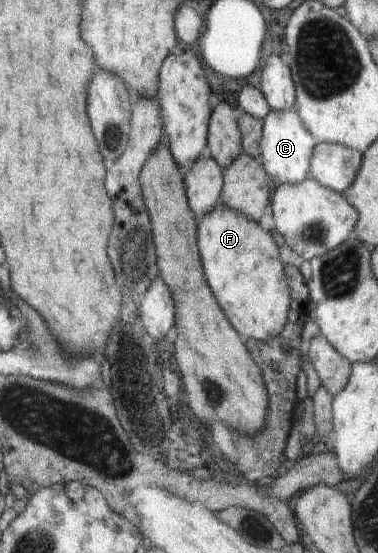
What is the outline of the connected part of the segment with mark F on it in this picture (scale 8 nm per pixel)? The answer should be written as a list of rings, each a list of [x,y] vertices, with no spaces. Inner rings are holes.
[[[221,202],[213,210],[205,212],[205,216],[198,221],[197,244],[207,284],[229,324],[243,334],[245,340],[251,338],[259,342],[271,342],[282,334],[287,322],[291,296],[275,242],[276,236],[265,231],[257,221],[233,208],[227,208]]]

